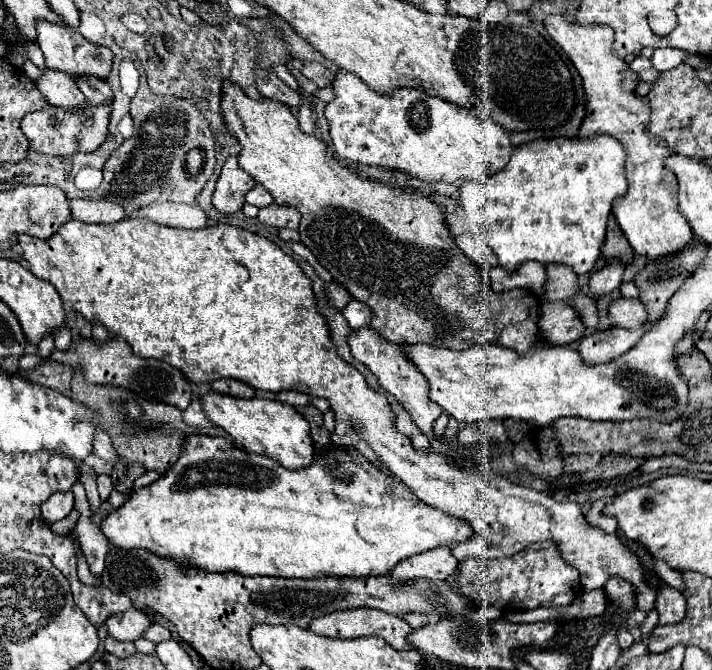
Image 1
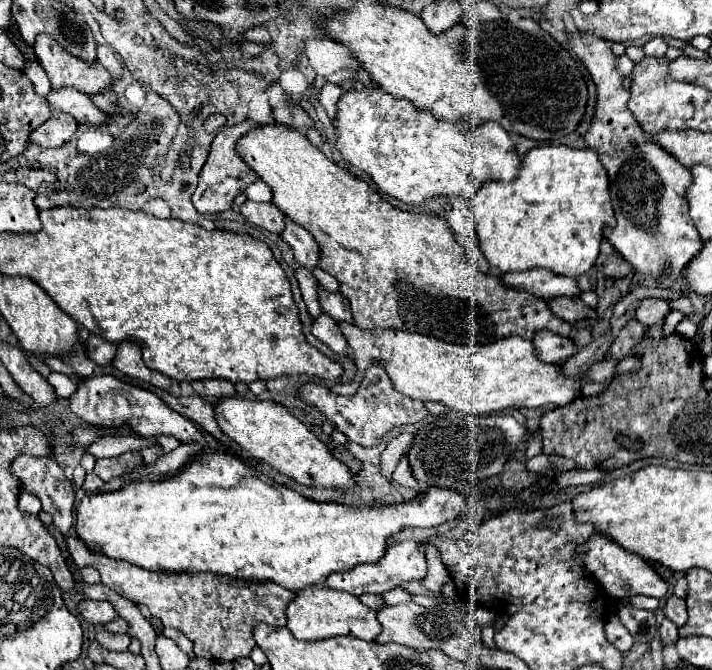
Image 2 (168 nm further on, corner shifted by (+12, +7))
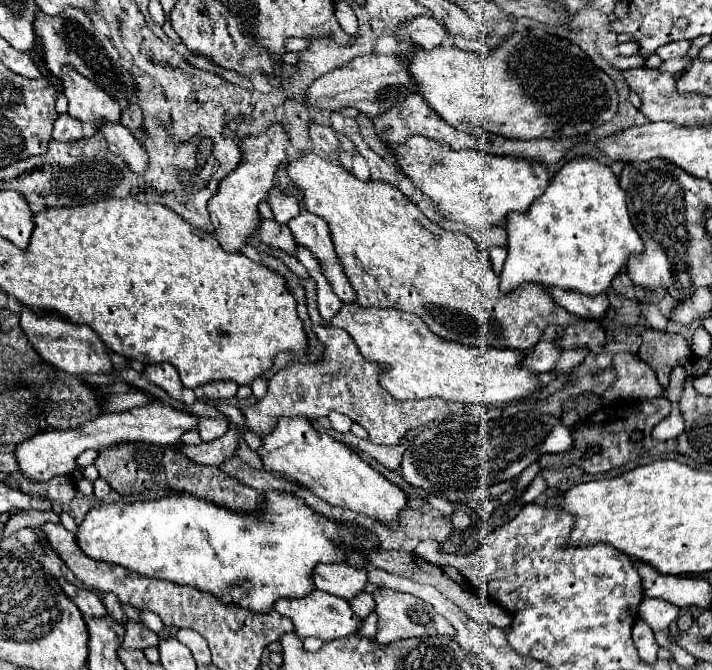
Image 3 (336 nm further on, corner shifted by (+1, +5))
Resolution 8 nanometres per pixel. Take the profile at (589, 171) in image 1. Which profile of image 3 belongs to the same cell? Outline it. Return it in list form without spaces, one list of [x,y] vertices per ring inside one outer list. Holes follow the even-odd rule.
[[[577,157],[577,159],[571,159],[567,161],[561,171],[551,179],[551,185],[547,187],[547,191],[535,199],[535,203],[531,205],[529,213],[513,213],[509,215],[507,223],[505,223],[505,229],[509,233],[507,237],[507,261],[503,265],[503,271],[501,271],[501,291],[503,293],[511,293],[515,291],[521,283],[535,283],[535,285],[545,285],[545,287],[561,287],[561,289],[567,289],[567,291],[579,291],[583,295],[601,295],[607,291],[607,287],[611,285],[611,281],[617,277],[617,273],[627,265],[629,257],[631,255],[641,255],[645,251],[645,243],[643,239],[639,237],[639,233],[635,231],[631,219],[629,219],[629,211],[627,211],[627,197],[625,197],[625,191],[619,187],[619,181],[617,177],[613,175],[613,171],[603,165],[603,163],[597,163],[595,159],[587,159],[587,157]]]

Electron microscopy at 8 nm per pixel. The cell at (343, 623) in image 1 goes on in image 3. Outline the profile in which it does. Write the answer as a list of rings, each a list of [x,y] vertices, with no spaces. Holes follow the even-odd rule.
[[[319,589],[311,591],[309,595],[305,595],[301,599],[279,599],[279,601],[275,601],[273,607],[277,613],[281,613],[293,621],[295,633],[299,637],[321,637],[323,641],[333,641],[333,639],[353,635],[361,625],[361,619],[351,611],[351,607],[345,599],[327,595],[325,591],[319,591]]]

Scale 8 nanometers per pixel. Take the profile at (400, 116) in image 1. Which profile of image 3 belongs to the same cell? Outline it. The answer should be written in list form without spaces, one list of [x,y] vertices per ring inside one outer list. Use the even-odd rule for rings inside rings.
[[[413,135],[403,143],[401,147],[395,145],[393,153],[397,155],[397,161],[401,165],[401,171],[425,193],[429,195],[435,203],[441,215],[445,215],[449,221],[459,221],[469,227],[485,229],[487,225],[505,225],[507,215],[517,211],[517,213],[527,213],[531,203],[543,195],[545,187],[549,187],[551,175],[547,173],[547,167],[541,163],[531,163],[525,159],[511,159],[511,157],[487,157],[479,151],[453,151],[449,145],[435,143],[427,137]]]

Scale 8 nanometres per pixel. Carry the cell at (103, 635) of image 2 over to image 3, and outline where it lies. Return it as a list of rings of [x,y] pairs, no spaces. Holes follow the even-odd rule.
[[[129,623],[125,625],[125,639],[123,639],[123,647],[125,649],[147,649],[147,647],[157,647],[159,635],[153,633],[151,629],[147,629],[143,623]]]

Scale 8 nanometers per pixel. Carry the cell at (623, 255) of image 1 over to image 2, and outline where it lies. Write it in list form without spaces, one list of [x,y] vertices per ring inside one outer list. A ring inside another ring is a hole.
[[[604,239],[600,245],[600,257],[596,259],[596,269],[602,271],[606,277],[620,279],[632,271],[632,265],[612,247],[608,239]]]

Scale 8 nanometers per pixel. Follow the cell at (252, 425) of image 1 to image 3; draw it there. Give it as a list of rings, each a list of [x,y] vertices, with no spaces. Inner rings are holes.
[[[299,417],[279,419],[275,431],[263,437],[259,455],[263,459],[265,471],[307,487],[313,495],[321,497],[329,505],[367,515],[391,529],[399,527],[399,515],[409,501],[407,495],[397,485],[389,483],[381,473],[377,473],[369,463],[365,463],[345,443],[319,433],[311,421]]]

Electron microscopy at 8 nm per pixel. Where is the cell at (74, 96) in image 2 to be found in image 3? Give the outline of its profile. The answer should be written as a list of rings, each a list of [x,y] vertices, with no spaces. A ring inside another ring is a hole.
[[[103,123],[101,135],[107,141],[107,149],[121,157],[131,171],[143,173],[147,169],[147,153],[143,145],[131,135],[131,131],[127,131],[127,127],[123,127],[121,123]]]

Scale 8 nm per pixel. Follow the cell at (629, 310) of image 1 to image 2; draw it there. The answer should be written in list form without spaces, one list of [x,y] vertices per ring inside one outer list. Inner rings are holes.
[[[642,299],[636,307],[634,319],[648,327],[648,325],[660,323],[668,313],[670,313],[670,309],[664,299]]]

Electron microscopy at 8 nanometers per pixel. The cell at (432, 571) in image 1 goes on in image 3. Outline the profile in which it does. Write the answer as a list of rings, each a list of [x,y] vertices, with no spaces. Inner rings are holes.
[[[321,563],[313,571],[313,583],[319,591],[349,599],[361,593],[361,589],[365,587],[367,571],[347,567],[345,563]]]

